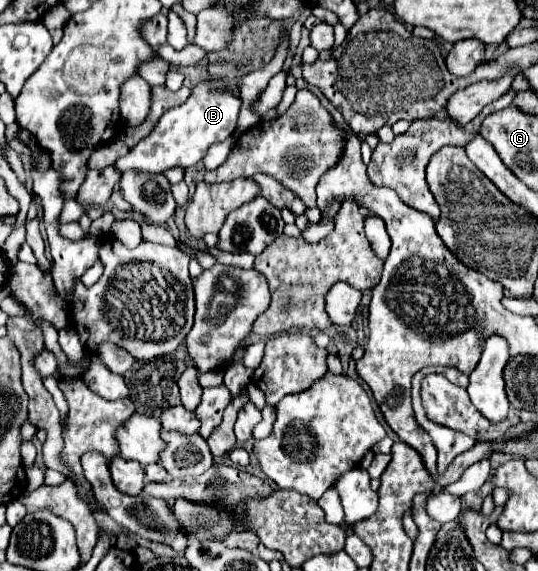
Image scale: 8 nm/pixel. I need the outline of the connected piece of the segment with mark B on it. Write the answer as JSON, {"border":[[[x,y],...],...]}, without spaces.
{"border":[[[209,77],[199,81],[183,105],[169,109],[159,119],[157,127],[151,131],[151,135],[145,141],[141,141],[127,155],[115,161],[117,169],[121,171],[141,169],[149,173],[163,173],[169,167],[197,165],[205,157],[211,145],[221,143],[233,135],[237,125],[239,105],[241,105],[241,99],[233,93],[233,87],[227,85],[223,79]]]}

